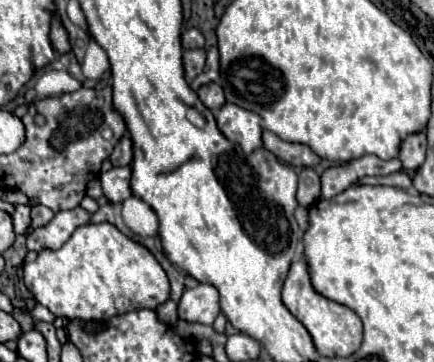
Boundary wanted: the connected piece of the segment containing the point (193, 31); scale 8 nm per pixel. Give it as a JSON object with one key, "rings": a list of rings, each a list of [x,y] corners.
{"rings":[[[189,28],[181,36],[181,44],[183,44],[183,48],[203,48],[205,38],[201,36],[201,32],[197,28]]]}

